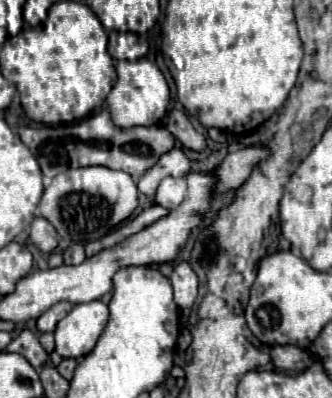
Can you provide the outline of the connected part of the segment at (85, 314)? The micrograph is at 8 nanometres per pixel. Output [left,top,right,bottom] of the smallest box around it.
[54,300,108,358]

